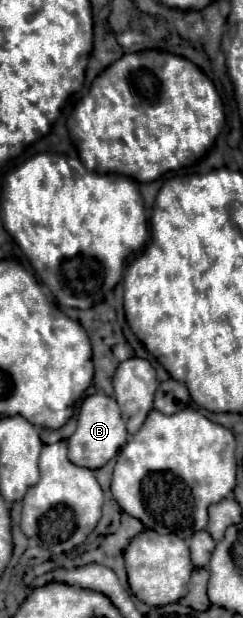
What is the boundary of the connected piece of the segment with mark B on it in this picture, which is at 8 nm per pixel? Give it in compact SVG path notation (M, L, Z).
M105 394L87 396L79 408L77 430L67 440L69 460L75 466L85 466L89 470L97 470L97 468L105 466L121 450L125 440L127 440L127 430L125 430L125 422L121 418L121 412L119 412L115 398L105 396Z

